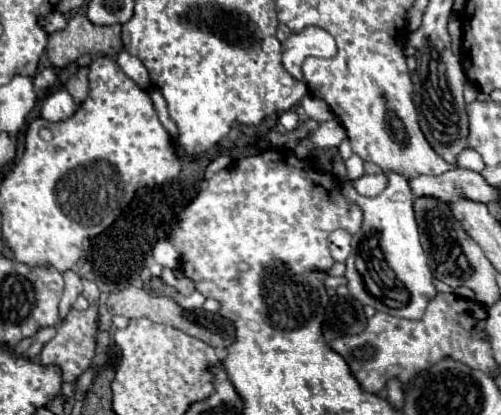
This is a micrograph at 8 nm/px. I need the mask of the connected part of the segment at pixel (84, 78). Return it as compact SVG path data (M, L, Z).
M80 69L74 77L68 79L66 91L72 95L76 105L80 105L88 97L88 75L86 75L86 69Z

